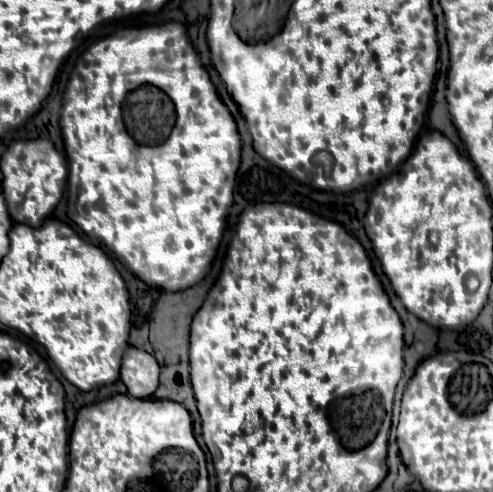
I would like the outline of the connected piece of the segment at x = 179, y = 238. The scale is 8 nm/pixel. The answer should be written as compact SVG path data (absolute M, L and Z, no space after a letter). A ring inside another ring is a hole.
M167 22L167 24L157 24L157 26L141 26L141 28L127 28L121 30L117 34L111 34L99 42L95 42L83 56L81 60L87 62L79 62L77 70L75 70L75 78L69 82L67 90L65 90L65 100L63 100L63 112L61 112L61 132L63 132L63 142L65 142L65 154L67 154L68 162L68 193L75 195L71 198L72 212L68 212L68 216L87 236L91 238L99 238L137 278L141 278L145 284L149 286L157 286L169 292L177 292L177 290L185 290L195 286L205 274L207 268L211 266L217 246L221 242L223 236L223 226L225 226L225 216L229 212L229 206L233 204L233 186L235 186L235 174L239 168L239 160L241 160L241 138L237 134L237 126L235 120L231 116L231 112L227 110L227 106L219 100L215 86L211 84L211 78L207 74L207 70L203 68L195 48L191 46L191 42L187 40L185 34L185 26L181 22ZM143 80L151 80L151 84L159 84L159 88L163 88L167 92L167 96L171 96L171 100L175 100L175 110L179 112L179 120L175 122L175 132L171 134L171 140L167 140L167 144L163 144L163 148L139 148L139 144L135 144L135 140L131 140L131 136L127 136L127 132L123 132L123 128L119 128L119 104L123 102L123 92L127 92L127 88L135 88L135 84L143 84Z

